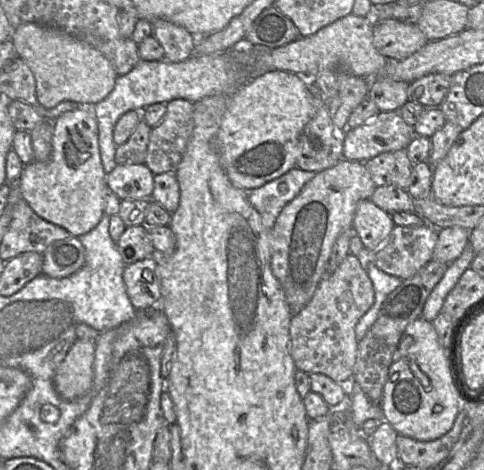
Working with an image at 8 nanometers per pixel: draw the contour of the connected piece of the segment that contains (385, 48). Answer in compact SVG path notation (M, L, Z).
M388 20L374 22L373 44L389 61L403 60L428 43L417 24Z

